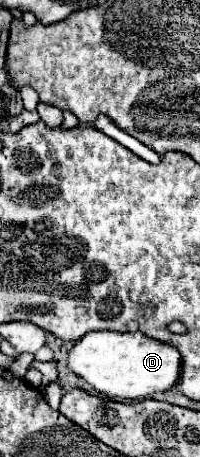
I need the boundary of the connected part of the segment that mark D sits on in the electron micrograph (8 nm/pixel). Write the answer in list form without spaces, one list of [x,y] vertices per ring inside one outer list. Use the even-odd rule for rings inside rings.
[[[92,331],[74,343],[68,353],[68,367],[88,381],[100,397],[138,401],[170,391],[180,379],[182,357],[180,351],[176,351],[176,347],[170,343],[150,339],[144,333]]]

